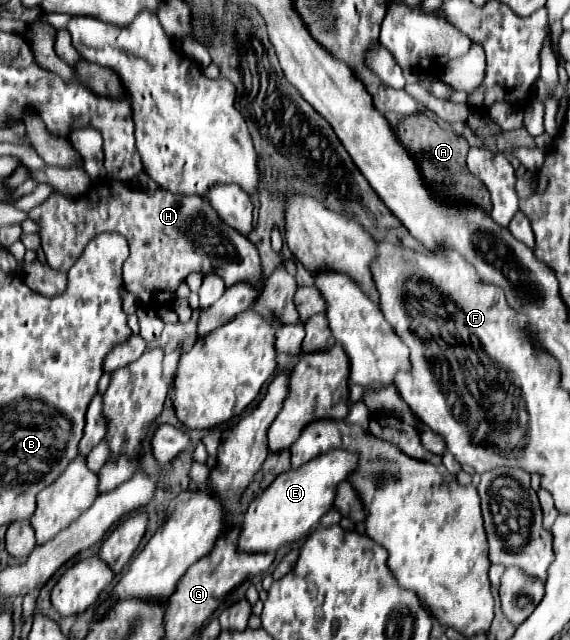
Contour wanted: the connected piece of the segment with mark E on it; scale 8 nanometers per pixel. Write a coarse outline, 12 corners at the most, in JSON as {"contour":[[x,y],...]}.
{"contour":[[327,451],[281,473],[247,511],[237,551],[303,541],[357,455]]}

